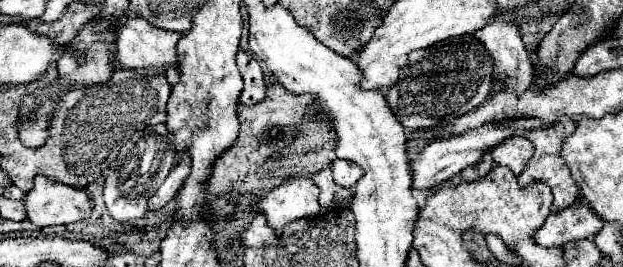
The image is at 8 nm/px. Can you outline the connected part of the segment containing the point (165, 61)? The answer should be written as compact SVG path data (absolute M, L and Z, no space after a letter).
M131 18L123 28L115 30L115 56L123 68L153 68L157 74L165 74L169 66L177 68L177 42L183 38L179 32L167 32L151 26L147 20Z

